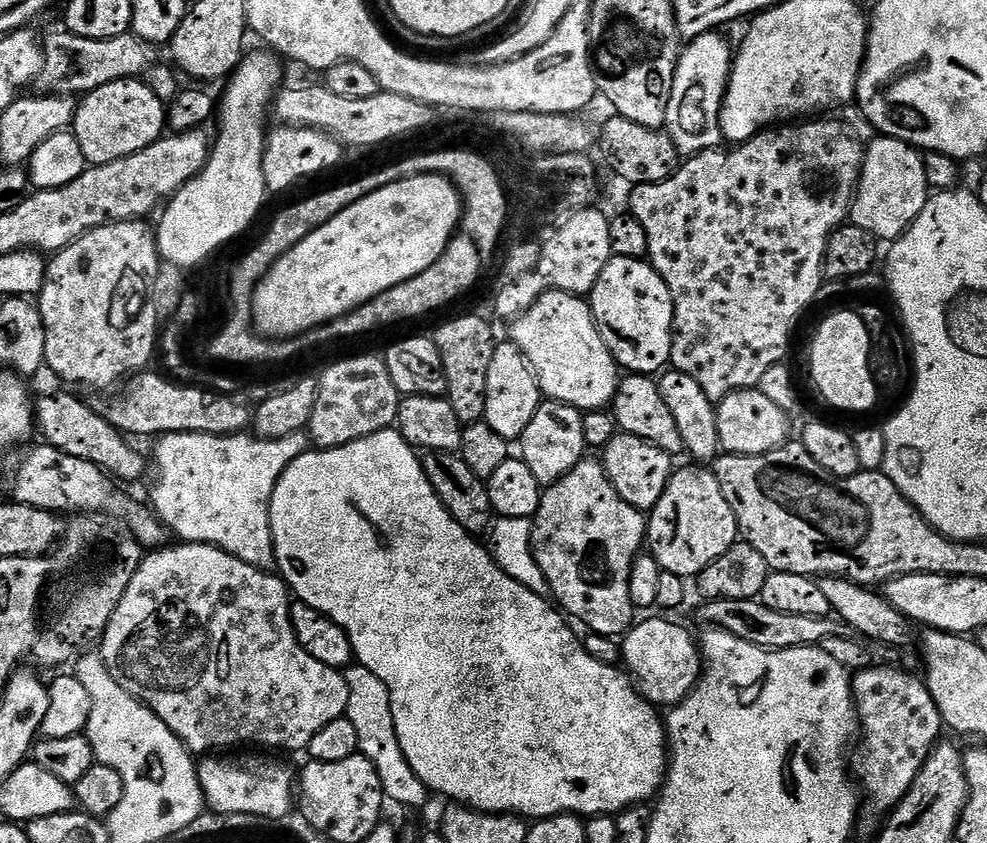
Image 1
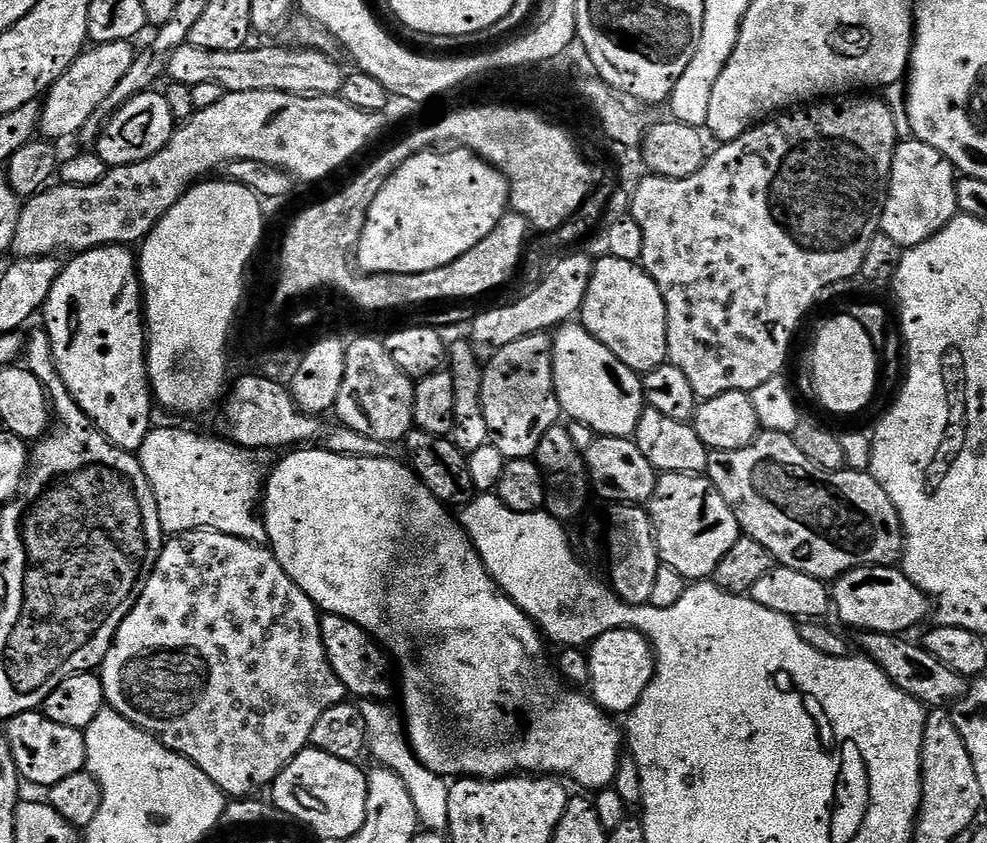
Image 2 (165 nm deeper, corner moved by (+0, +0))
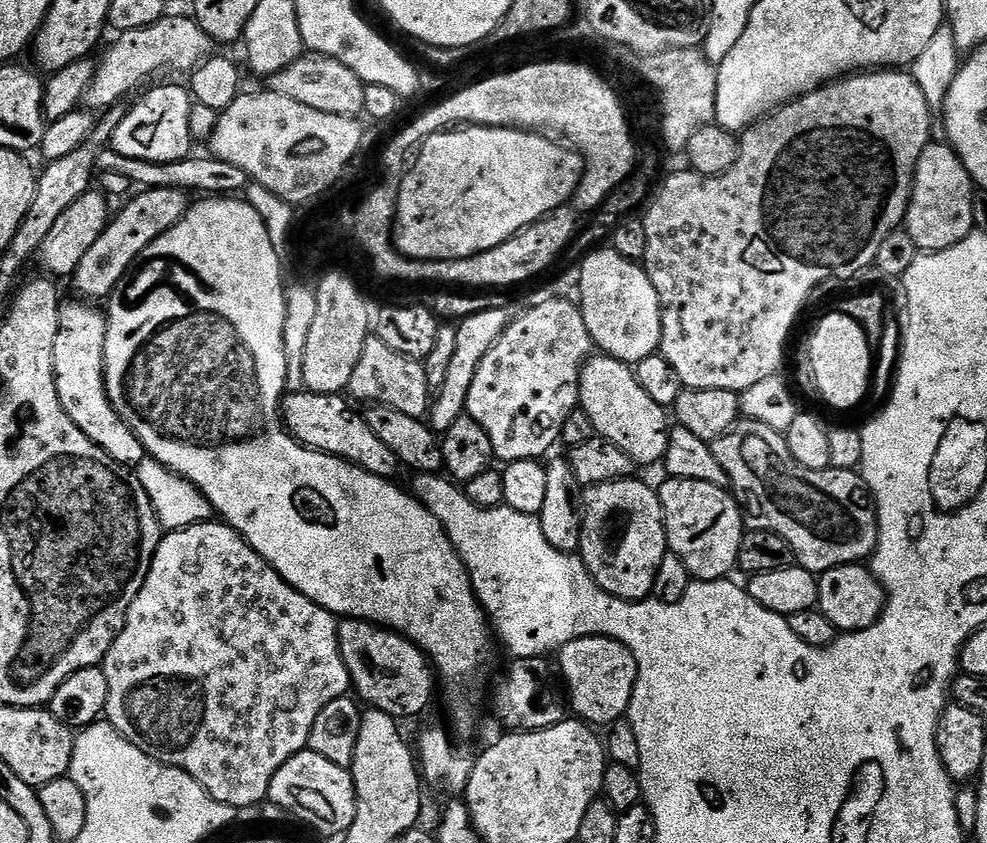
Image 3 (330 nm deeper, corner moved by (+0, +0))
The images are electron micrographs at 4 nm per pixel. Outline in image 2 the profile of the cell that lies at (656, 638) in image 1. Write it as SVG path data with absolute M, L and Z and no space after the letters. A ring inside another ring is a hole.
M619 628L597 636L587 649L587 654L592 675L590 681L592 699L609 714L631 712L656 674L656 653L652 651L652 643L633 628Z

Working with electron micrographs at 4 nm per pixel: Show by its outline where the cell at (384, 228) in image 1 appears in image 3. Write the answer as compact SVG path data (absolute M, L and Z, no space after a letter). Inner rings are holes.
M464 126L459 130L441 130L429 136L423 144L419 145L420 157L416 165L411 165L410 171L405 175L400 186L400 197L396 200L394 213L394 243L396 251L408 260L460 260L479 252L488 251L492 247L504 243L512 237L520 235L524 228L536 224L556 208L567 205L573 199L576 187L580 184L586 172L586 161L579 151L571 147L559 148L555 139L547 135L525 130L522 128L481 128L479 126Z

